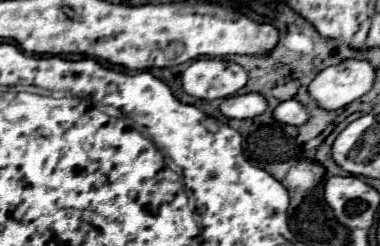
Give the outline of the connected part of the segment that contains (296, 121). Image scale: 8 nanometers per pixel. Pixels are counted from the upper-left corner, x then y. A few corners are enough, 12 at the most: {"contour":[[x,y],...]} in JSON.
{"contour":[[290,99],[272,111],[284,125],[304,125],[308,111]]}

